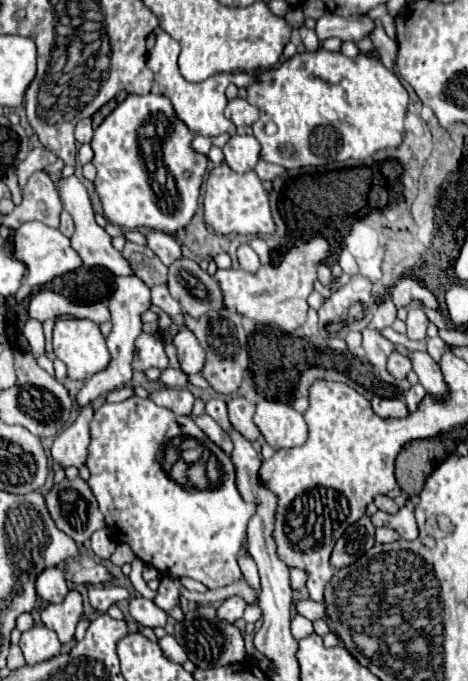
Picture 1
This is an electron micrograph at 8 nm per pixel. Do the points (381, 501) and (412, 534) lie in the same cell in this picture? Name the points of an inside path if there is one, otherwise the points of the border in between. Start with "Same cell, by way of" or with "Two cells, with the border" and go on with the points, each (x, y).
Two cells, with the border (378, 509), (380, 509), (382, 512), (386, 512), (386, 514), (396, 515), (400, 511), (401, 504)

